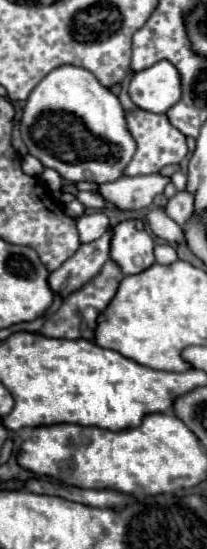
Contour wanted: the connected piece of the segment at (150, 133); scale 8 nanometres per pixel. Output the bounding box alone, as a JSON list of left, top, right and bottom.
[124,110,188,176]

